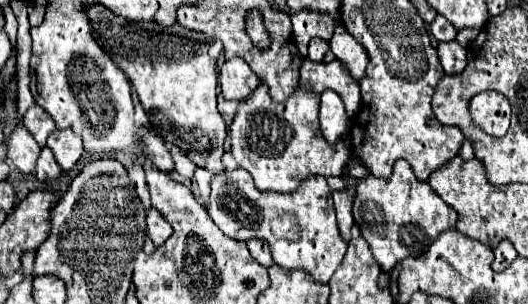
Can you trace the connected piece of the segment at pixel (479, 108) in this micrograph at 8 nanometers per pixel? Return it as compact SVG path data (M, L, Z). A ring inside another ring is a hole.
M496 91L478 93L470 105L472 119L476 125L490 135L504 135L510 127L510 105L508 99Z

